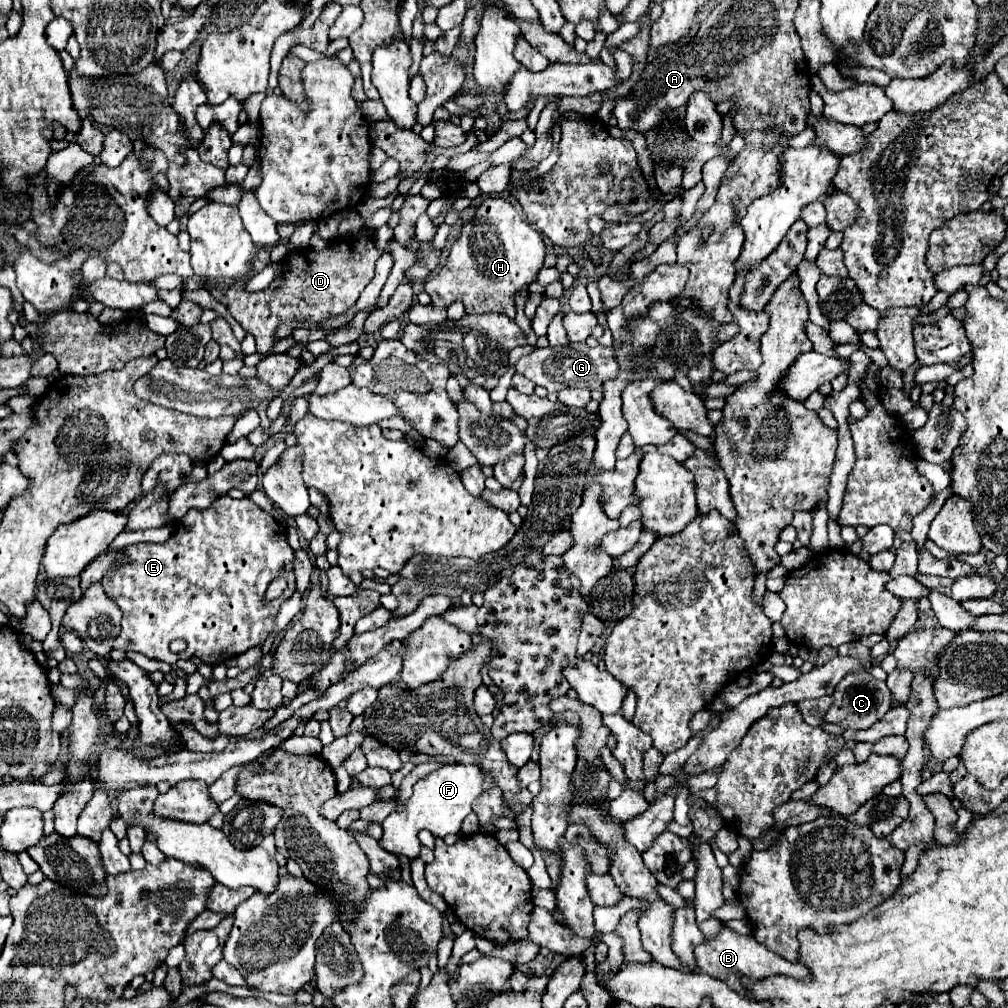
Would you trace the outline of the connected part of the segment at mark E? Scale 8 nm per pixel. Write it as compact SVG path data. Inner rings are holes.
M220 496L204 512L188 512L188 516L174 522L174 532L166 542L140 542L126 546L126 558L128 562L118 564L114 572L102 578L106 594L124 614L122 632L114 640L114 648L124 652L140 652L168 664L196 656L198 660L216 666L246 652L248 648L262 646L262 634L268 630L268 616L276 618L280 604L294 594L294 550L286 542L286 532L272 518L272 514L264 512L248 498L234 500L230 496ZM276 576L284 576L288 580L288 588L270 606L262 606L264 592ZM176 638L188 642L184 654L170 652L168 646Z

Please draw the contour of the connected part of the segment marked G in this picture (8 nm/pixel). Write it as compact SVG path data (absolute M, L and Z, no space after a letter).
M586 342L566 344L564 348L536 348L532 354L522 356L516 362L516 372L530 378L538 386L546 388L548 392L558 392L564 388L594 388L602 390L602 382L606 378L616 378L618 362L612 358L612 348L606 346L588 346Z

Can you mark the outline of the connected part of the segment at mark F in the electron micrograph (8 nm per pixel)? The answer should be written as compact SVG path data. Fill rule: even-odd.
M444 764L440 770L428 774L426 778L420 778L414 784L414 792L410 800L402 804L400 810L394 810L384 822L384 834L380 838L382 848L386 848L392 854L404 854L410 860L418 856L420 852L420 830L430 830L434 836L444 838L446 834L458 834L462 820L472 812L472 802L482 794L484 784L488 780L488 774L482 770L482 766L476 764Z

